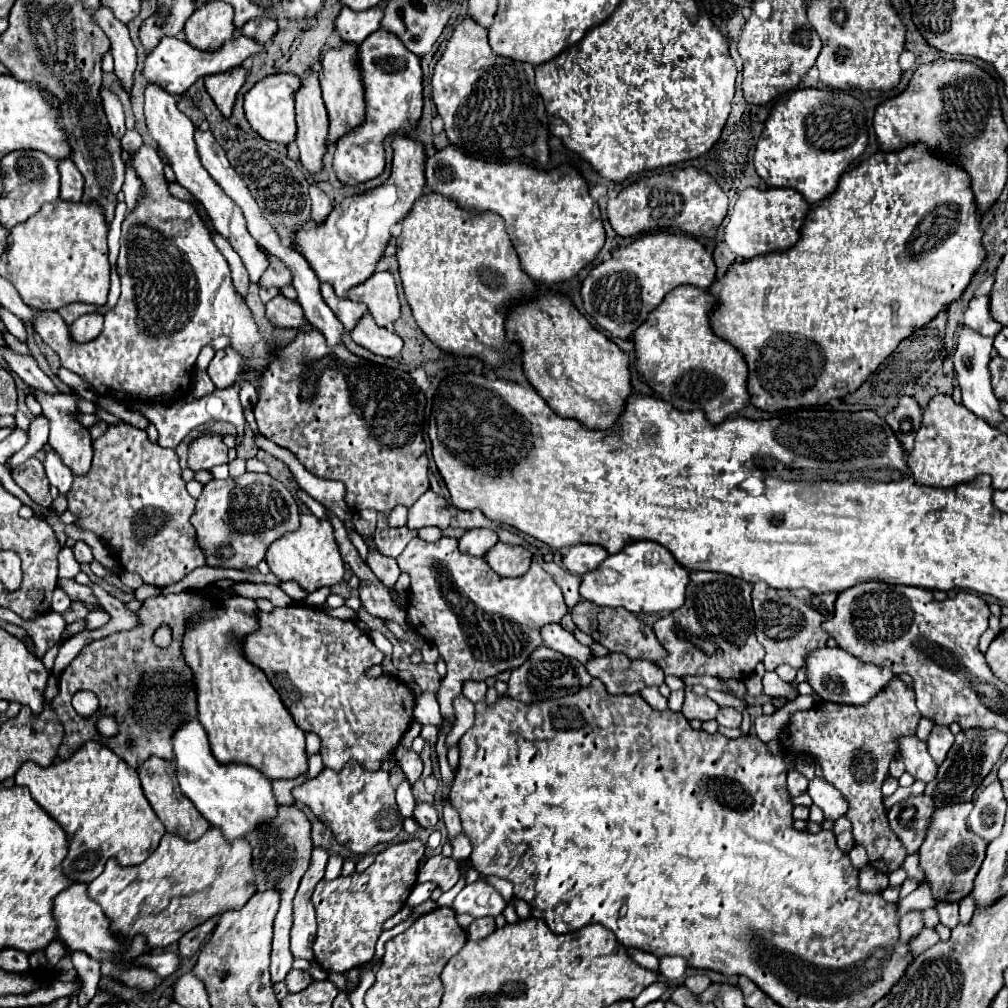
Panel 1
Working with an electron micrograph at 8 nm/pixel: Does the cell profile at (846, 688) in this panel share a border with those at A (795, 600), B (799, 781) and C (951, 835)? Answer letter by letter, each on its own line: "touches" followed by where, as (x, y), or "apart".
A: touches (810, 654)
B: apart
C: apart

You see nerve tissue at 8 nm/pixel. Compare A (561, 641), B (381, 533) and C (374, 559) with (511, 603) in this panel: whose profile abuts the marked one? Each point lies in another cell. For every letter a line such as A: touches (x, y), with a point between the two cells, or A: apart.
A: touches (542, 630)
B: touches (405, 547)
C: touches (398, 565)

